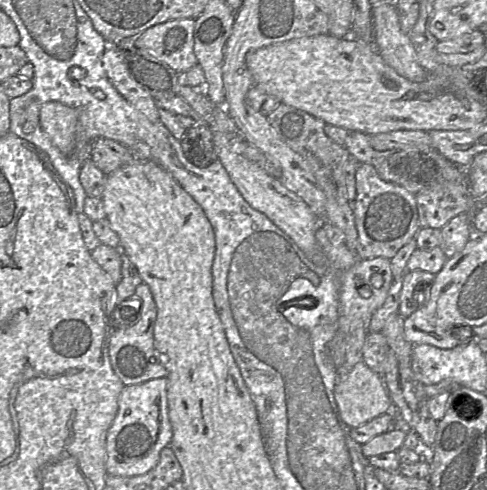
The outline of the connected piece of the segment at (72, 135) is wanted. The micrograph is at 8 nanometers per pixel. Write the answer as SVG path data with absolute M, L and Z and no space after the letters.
M50 101L40 109L40 125L52 144L64 155L76 148L77 112L60 102Z

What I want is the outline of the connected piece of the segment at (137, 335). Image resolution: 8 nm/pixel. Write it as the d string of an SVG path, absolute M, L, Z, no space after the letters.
M140 284L134 296L141 300L141 306L137 318L133 319L130 326L122 326L114 329L109 342L109 357L115 374L125 386L141 384L156 378L168 376L168 371L160 362L154 346L154 326L157 318L157 306L150 288Z

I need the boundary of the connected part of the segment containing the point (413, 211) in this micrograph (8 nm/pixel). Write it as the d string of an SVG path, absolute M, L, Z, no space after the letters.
M361 164L356 173L356 198L352 202L357 230L356 255L359 259L384 257L391 260L418 233L416 195L383 180L370 164Z

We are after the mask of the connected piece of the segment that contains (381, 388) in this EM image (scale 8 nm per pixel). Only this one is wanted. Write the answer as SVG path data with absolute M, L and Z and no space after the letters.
M362 360L351 371L340 378L334 388L334 398L339 415L345 425L351 429L392 411L393 402L380 375L372 371Z

